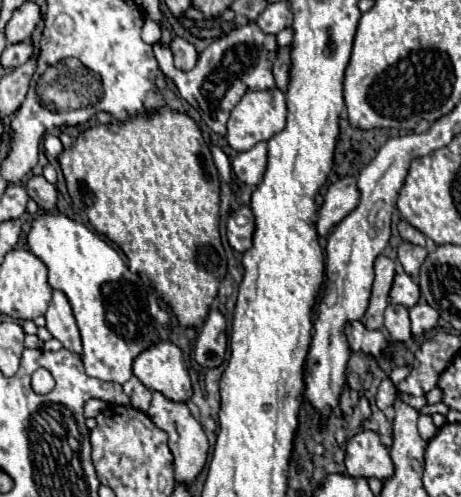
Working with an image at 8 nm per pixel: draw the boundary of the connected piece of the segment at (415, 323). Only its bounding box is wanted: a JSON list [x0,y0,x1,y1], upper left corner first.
[409,300,439,336]

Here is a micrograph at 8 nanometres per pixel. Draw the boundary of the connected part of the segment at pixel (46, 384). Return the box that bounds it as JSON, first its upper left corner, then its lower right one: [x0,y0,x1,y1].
[31,368,55,394]

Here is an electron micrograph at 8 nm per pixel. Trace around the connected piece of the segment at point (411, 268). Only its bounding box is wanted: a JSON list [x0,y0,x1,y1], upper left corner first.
[397,242,427,278]

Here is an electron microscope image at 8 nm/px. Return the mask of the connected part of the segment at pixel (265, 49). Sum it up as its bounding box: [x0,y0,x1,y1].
[153,24,277,136]

